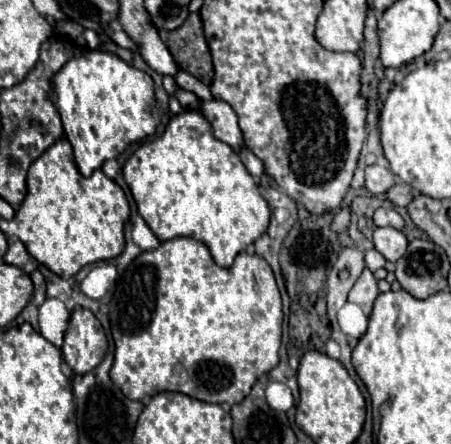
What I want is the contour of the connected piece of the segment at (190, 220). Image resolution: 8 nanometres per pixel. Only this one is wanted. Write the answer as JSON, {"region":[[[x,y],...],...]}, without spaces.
{"region":[[[186,109],[180,115],[174,115],[160,137],[142,143],[130,155],[122,174],[138,205],[138,213],[160,241],[170,241],[174,237],[198,239],[210,249],[220,267],[230,267],[234,257],[268,229],[270,209],[258,193],[256,181],[246,171],[238,153],[212,135],[212,125],[198,111]]]}

